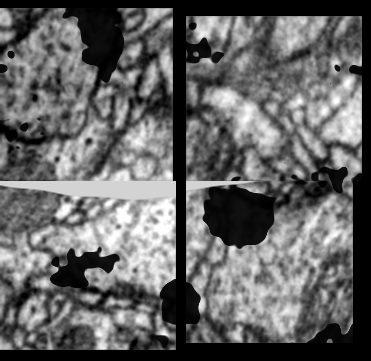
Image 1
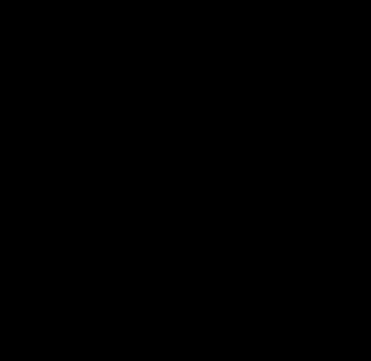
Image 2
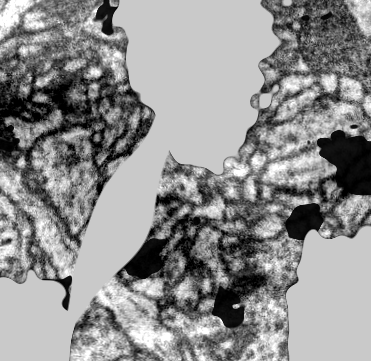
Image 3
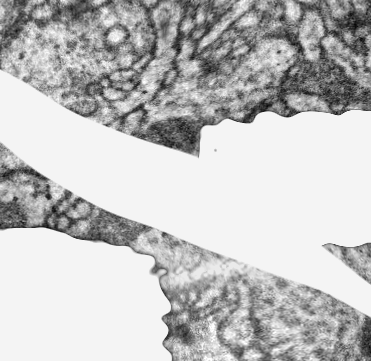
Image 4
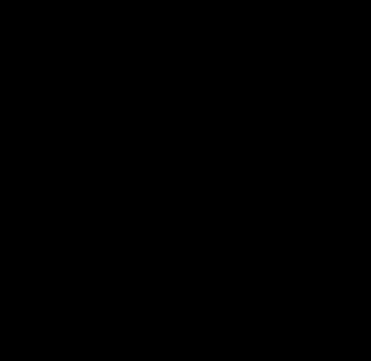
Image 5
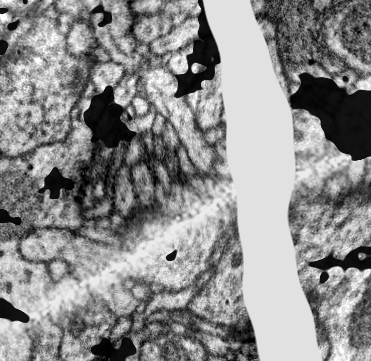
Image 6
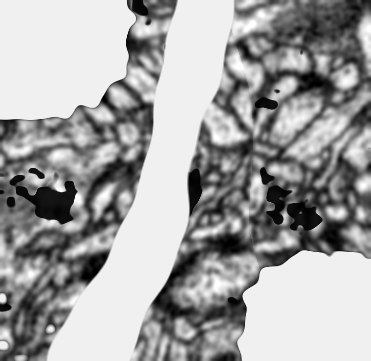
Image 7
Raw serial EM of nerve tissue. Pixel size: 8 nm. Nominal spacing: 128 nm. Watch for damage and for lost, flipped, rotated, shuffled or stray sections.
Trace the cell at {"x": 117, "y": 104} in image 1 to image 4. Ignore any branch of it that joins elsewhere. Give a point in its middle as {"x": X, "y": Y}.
{"x": 128, "y": 86}

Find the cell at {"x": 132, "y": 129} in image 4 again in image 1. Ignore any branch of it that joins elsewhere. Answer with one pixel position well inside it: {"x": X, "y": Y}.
{"x": 144, "y": 169}

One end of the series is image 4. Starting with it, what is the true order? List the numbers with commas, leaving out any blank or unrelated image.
4, 1, 6, 7, 3

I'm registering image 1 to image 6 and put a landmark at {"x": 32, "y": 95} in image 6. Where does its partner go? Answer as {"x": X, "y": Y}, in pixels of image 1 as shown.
{"x": 54, "y": 80}

